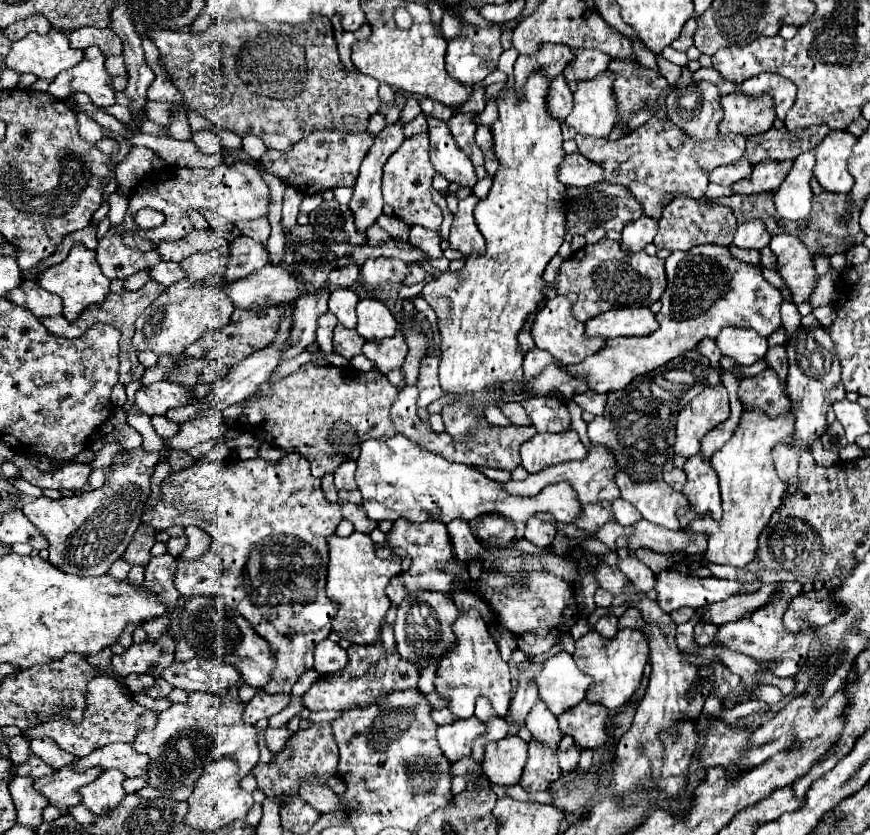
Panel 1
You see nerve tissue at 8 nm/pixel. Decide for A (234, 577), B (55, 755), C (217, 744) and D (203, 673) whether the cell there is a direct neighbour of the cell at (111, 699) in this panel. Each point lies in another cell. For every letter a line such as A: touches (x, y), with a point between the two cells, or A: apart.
A: apart
B: touches (57, 745)
C: touches (147, 728)
D: apart

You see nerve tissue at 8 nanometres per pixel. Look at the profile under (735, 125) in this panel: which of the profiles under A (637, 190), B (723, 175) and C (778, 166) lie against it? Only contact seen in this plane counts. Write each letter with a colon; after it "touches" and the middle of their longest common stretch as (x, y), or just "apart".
A: touches (733, 133)
B: apart
C: apart

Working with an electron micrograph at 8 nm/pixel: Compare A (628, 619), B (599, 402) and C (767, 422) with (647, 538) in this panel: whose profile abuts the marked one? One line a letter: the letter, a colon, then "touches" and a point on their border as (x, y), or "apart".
A: apart
B: apart
C: touches (703, 531)

